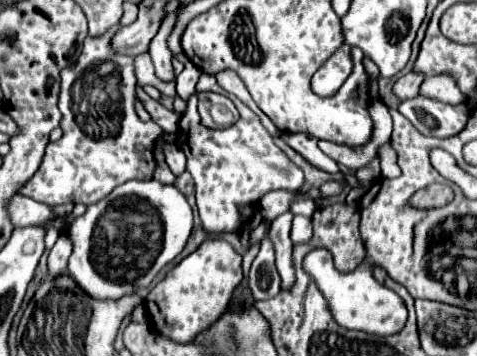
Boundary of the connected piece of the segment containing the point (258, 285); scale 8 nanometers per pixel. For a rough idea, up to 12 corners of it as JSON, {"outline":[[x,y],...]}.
{"outline":[[265,233],[251,263],[255,301],[281,291],[275,249]]}

